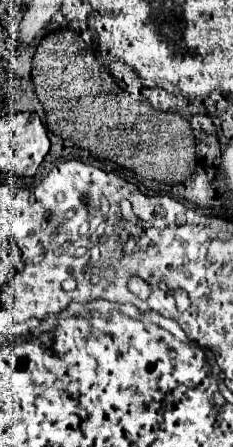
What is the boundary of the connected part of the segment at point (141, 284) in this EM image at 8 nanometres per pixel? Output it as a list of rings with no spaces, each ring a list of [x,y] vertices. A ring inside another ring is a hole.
[[[129,280],[128,282],[129,290],[143,300],[148,299],[148,296],[150,295],[151,292],[150,284],[148,284],[144,280],[132,280],[131,286],[132,287],[130,288],[130,280]]]

